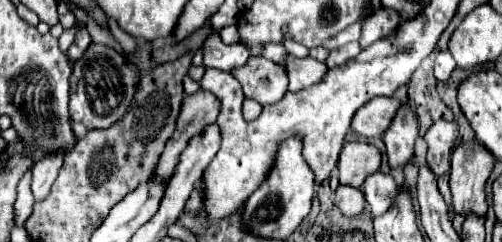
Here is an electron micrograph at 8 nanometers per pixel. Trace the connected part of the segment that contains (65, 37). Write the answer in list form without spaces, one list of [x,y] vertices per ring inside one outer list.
[[[77,22],[70,30],[64,30],[62,35],[59,37],[59,47],[64,53],[68,51],[70,45],[74,41],[76,31],[78,31],[81,26],[85,27],[84,24]]]

